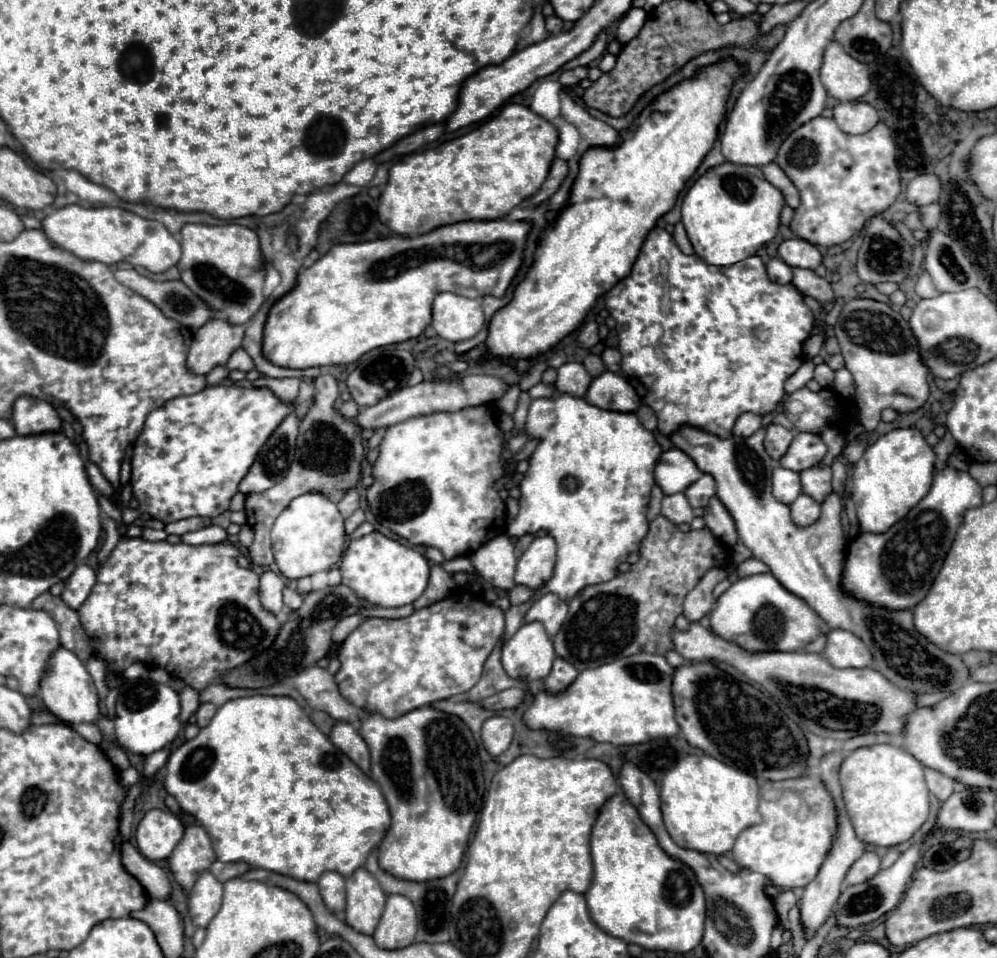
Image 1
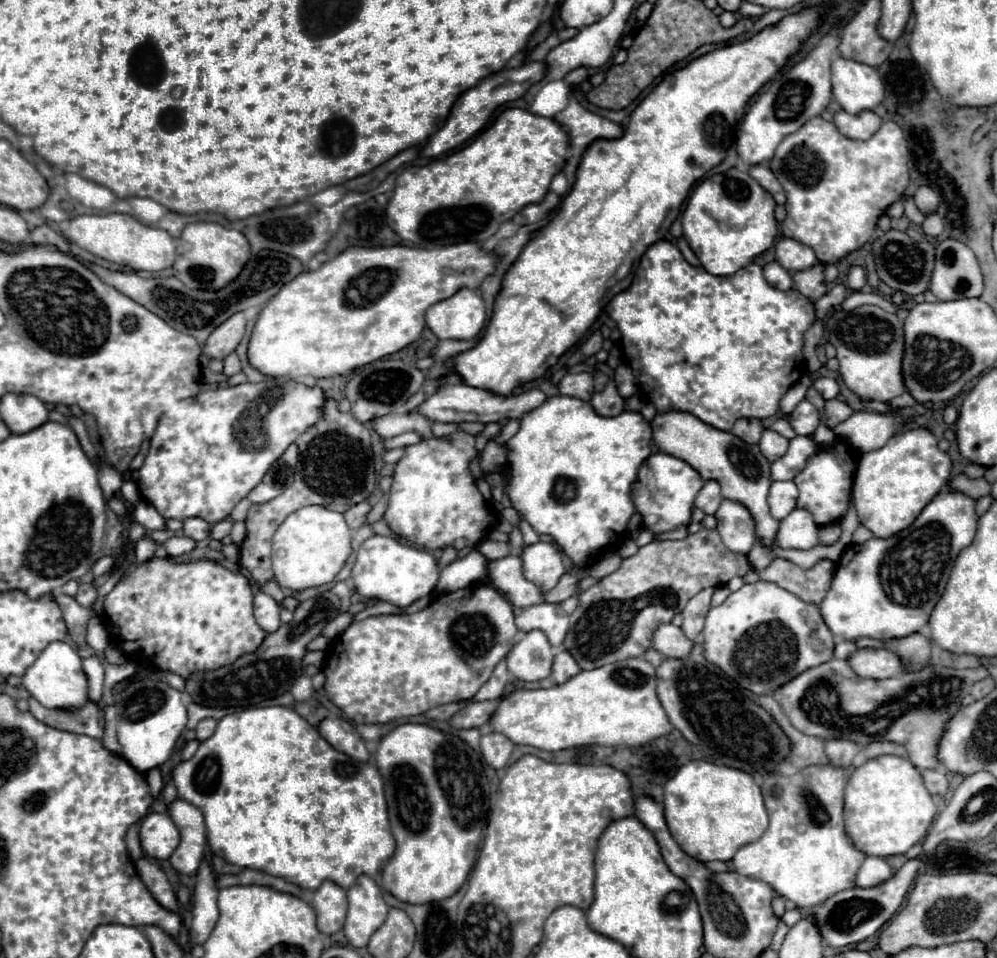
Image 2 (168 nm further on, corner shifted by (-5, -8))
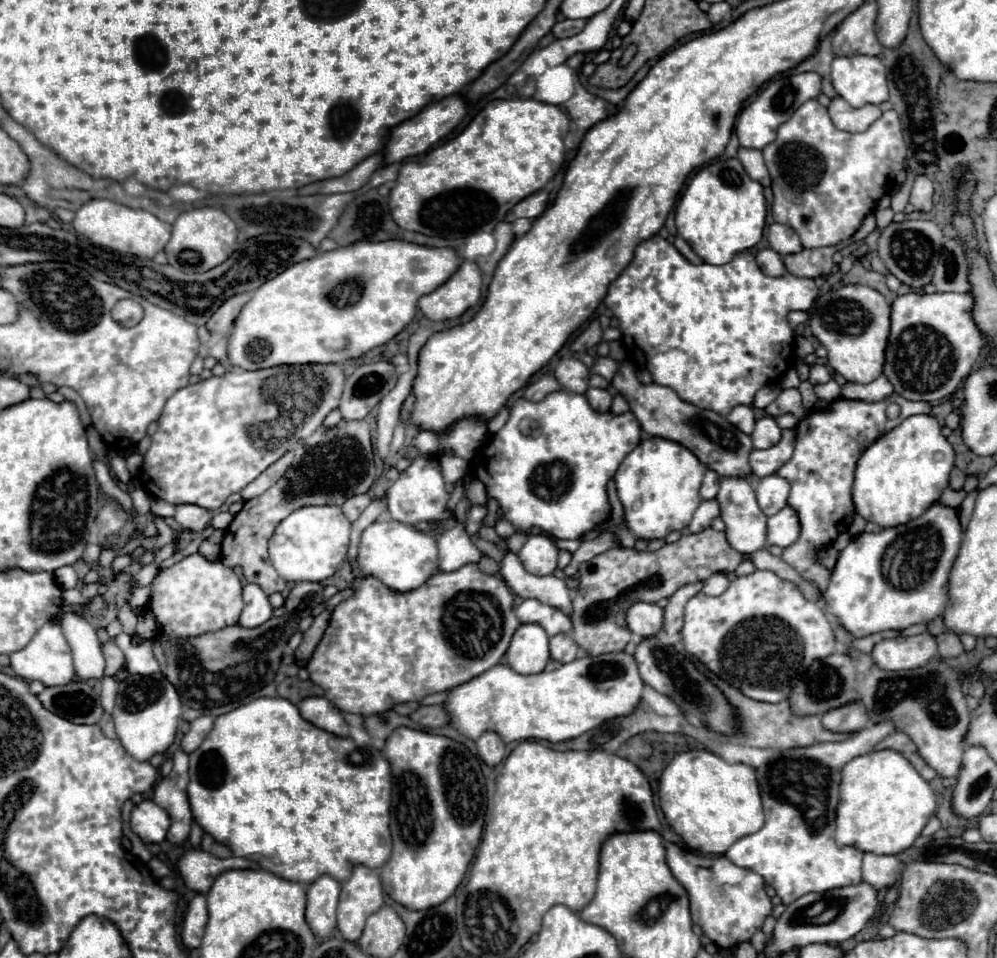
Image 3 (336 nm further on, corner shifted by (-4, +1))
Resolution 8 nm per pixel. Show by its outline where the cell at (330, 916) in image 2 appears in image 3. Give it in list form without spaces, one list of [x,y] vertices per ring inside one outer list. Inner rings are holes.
[[[320,876],[308,886],[308,904],[306,904],[306,922],[316,936],[330,936],[336,928],[336,910],[338,910],[340,882],[330,876]]]

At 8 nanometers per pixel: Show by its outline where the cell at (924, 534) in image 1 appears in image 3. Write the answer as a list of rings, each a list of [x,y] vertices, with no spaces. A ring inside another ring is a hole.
[[[934,502],[922,516],[902,524],[902,526],[896,526],[896,528],[884,528],[880,532],[862,532],[860,536],[852,538],[850,544],[840,552],[838,556],[838,562],[832,570],[832,578],[830,578],[830,584],[828,588],[824,590],[824,596],[826,600],[822,598],[824,602],[824,608],[826,608],[826,614],[830,616],[832,622],[836,622],[838,626],[842,626],[846,632],[850,632],[854,638],[860,638],[860,636],[870,636],[870,634],[876,634],[876,632],[884,632],[884,630],[904,630],[912,624],[928,624],[932,622],[936,616],[940,616],[944,612],[944,606],[948,602],[948,596],[946,596],[946,586],[948,586],[948,572],[952,568],[952,562],[958,554],[958,548],[960,548],[960,542],[962,542],[962,524],[960,524],[960,518],[958,518],[958,510],[956,508],[950,508],[950,506],[944,506],[940,502]]]

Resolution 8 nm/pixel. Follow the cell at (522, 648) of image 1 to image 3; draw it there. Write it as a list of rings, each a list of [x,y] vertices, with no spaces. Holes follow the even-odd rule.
[[[522,624],[510,642],[506,662],[518,674],[538,674],[550,660],[548,636],[542,626]]]

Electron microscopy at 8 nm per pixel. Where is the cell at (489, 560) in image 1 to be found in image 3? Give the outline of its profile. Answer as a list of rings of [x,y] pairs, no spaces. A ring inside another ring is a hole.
[[[506,552],[500,564],[500,576],[510,586],[510,590],[520,598],[536,598],[542,604],[560,608],[570,614],[572,600],[566,584],[556,576],[534,576],[524,570],[522,562],[514,552]]]

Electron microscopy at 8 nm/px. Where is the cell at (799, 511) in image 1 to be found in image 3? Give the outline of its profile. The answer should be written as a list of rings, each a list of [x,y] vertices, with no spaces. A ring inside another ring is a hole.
[[[786,506],[778,514],[768,518],[768,544],[786,548],[798,540],[798,534],[800,534],[800,522],[792,506]]]

